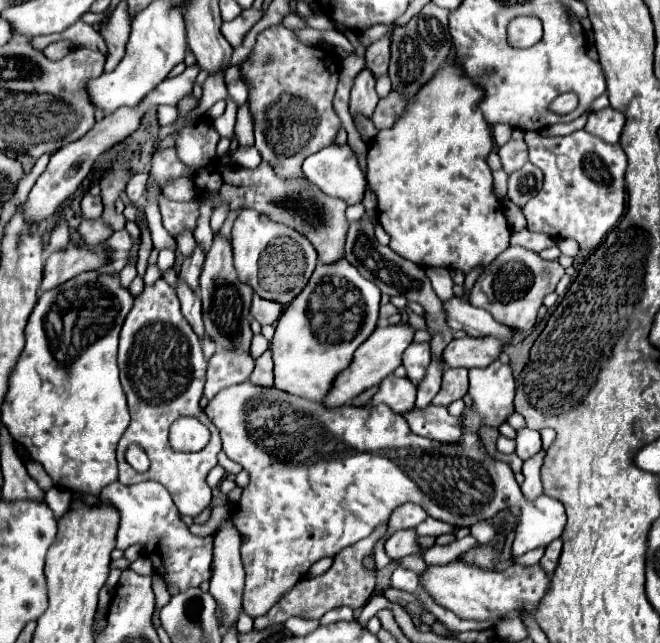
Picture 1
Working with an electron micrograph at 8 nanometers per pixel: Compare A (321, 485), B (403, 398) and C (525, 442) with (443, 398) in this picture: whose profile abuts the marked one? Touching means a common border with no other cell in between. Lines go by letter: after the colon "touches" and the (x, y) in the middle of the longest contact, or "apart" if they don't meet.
A: touches (468, 380)
B: apart
C: apart

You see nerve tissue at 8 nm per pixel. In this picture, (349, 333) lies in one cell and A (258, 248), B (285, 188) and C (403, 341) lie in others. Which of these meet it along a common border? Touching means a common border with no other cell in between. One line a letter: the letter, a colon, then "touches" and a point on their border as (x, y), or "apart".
A: touches (305, 286)
B: touches (331, 263)
C: touches (350, 363)

